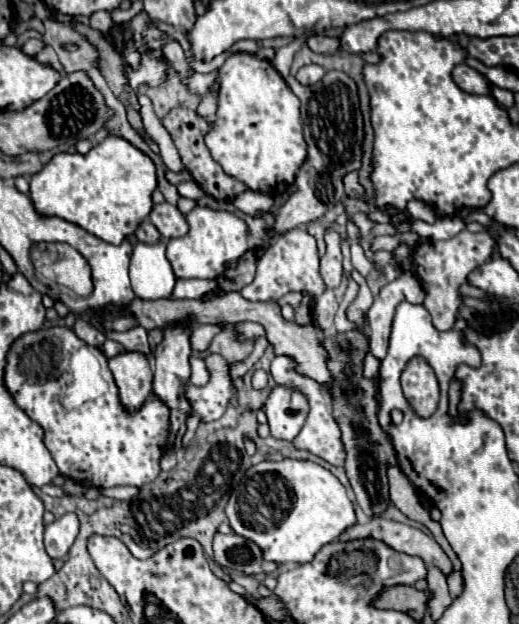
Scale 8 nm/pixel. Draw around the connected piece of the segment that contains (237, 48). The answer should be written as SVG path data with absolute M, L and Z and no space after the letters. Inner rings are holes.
M239 40L239 42L235 42L233 46L231 46L231 52L235 54L235 52L247 52L247 54L255 54L257 52L257 42L253 42L253 40Z

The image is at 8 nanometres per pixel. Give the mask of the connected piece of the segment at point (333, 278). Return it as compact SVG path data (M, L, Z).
M329 228L327 230L327 254L321 258L321 266L319 266L319 274L323 276L323 282L327 284L327 288L337 288L343 276L343 268L341 268L341 246L339 246L339 234Z

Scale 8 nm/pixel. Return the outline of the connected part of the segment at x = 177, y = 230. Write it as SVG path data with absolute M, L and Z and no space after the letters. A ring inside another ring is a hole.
M167 202L155 204L149 218L151 218L151 222L155 224L155 228L161 232L161 236L165 240L185 236L187 230L189 230L189 226L185 222L185 216L177 210L177 206L171 206Z

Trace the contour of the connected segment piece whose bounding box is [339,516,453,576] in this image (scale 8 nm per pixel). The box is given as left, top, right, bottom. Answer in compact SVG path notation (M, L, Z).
M383 516L371 518L367 524L355 524L349 530L343 532L339 540L363 540L363 538L375 538L385 542L389 548L409 554L409 556L419 556L425 564L439 568L445 576L453 572L453 564L447 558L447 554L441 550L441 546L435 542L433 536L423 534L417 528L393 522Z

